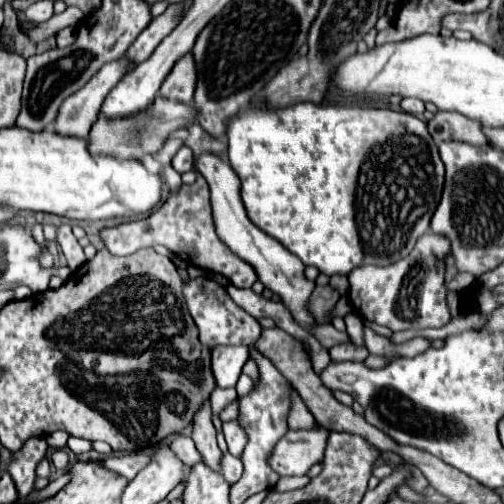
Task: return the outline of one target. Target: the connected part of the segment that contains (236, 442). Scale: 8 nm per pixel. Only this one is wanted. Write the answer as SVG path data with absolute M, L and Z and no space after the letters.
M238 419L224 423L224 437L226 437L226 443L228 443L228 451L234 457L240 457L240 453L242 453L242 449L244 449L248 439L246 439L246 431L238 423Z

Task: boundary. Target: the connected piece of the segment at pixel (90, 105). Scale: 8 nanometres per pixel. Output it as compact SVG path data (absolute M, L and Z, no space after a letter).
M122 59L106 63L80 91L70 95L56 117L56 131L70 137L88 137L104 97L122 79Z

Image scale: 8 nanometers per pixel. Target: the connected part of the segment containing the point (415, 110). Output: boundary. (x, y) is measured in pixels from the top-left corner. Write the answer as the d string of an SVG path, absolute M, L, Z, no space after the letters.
M402 99L400 107L402 107L402 111L412 113L412 115L422 115L424 113L424 103L420 99Z

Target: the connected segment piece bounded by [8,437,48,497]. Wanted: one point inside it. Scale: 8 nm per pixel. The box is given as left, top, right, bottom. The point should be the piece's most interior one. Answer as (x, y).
(22, 466)

